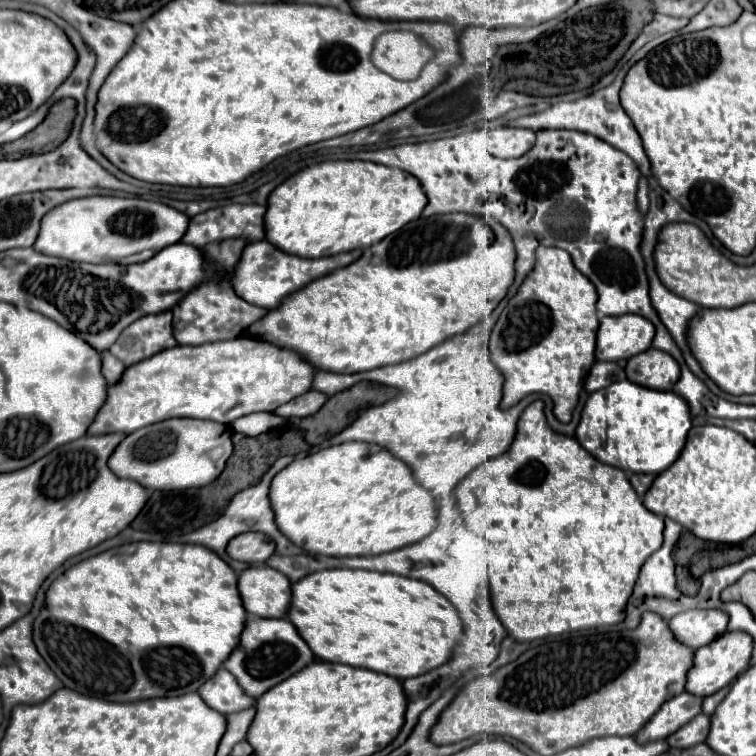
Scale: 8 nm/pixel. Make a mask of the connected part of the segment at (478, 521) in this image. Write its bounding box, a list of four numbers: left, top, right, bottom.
[454,400,664,642]

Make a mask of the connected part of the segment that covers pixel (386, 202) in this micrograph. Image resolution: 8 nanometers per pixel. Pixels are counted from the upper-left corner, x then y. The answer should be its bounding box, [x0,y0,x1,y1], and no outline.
[266,160,426,258]

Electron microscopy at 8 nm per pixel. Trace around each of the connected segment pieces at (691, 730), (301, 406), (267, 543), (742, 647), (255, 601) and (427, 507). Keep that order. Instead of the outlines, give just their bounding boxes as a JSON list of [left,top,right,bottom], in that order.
[[666,713,710,748],[274,390,328,418],[226,532,276,564],[686,632,752,698],[238,566,290,618],[270,442,436,556]]

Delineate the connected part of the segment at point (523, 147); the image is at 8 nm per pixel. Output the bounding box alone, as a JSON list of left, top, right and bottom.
[492,128,536,158]

